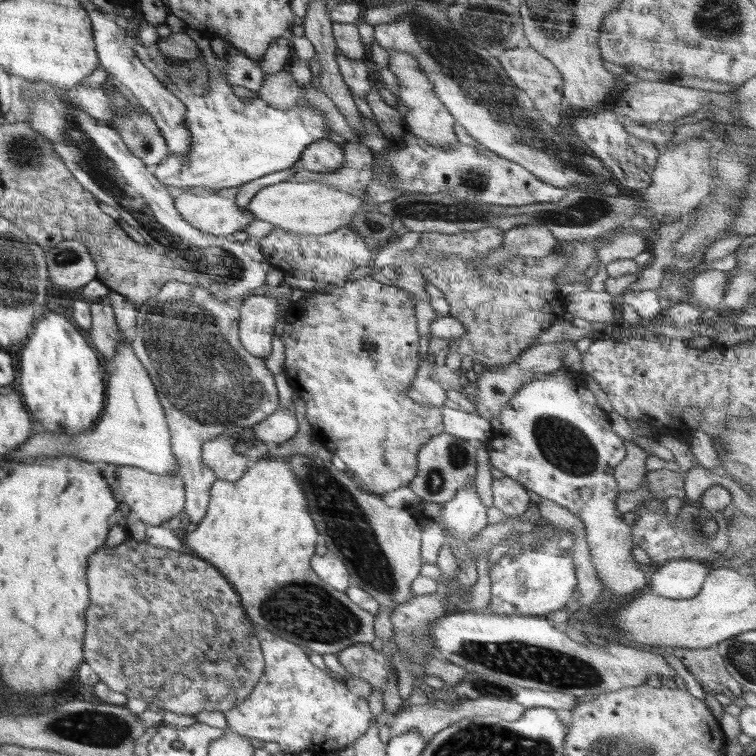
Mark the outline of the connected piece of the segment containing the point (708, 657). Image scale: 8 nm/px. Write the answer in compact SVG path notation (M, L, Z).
M714 645L704 649L673 647L673 652L705 689L713 694L725 694L731 700L742 698L744 690L739 682L728 674L724 661Z

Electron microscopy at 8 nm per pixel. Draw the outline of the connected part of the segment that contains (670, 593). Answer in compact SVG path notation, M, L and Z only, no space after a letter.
M694 558L671 559L651 576L650 590L669 599L689 599L700 592L709 571L709 565Z

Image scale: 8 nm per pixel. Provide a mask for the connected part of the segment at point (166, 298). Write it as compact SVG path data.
M170 281L138 309L136 327L130 338L132 348L148 371L164 409L171 434L171 449L179 464L178 475L185 484L183 511L188 514L190 523L196 525L204 520L211 486L216 481L213 470L202 462L203 444L216 439L224 432L239 437L243 428L252 428L279 408L280 396L274 382L275 374L266 367L264 358L250 354L242 346L239 339L239 322L240 312L226 301L220 302L212 297L208 290Z

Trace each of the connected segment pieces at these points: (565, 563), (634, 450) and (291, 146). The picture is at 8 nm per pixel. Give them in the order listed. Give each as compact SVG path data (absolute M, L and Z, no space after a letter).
M536 548L519 555L502 553L501 557L491 564L489 575L491 576L490 605L481 612L497 615L547 616L550 612L565 609L566 602L572 600L572 594L578 585L570 550L560 553L555 549Z
M625 442L625 459L615 466L614 476L621 491L633 491L643 484L647 473L646 461L650 456L635 442Z
M187 27L185 32L196 42L209 68L210 91L203 96L195 96L186 88L174 84L166 70L157 69L141 40L137 36L132 37L135 40L135 54L140 62L150 69L156 79L177 96L187 108L184 122L185 127L191 131L187 157L183 159L176 153L170 153L166 160L153 167L153 175L160 184L168 189L181 188L181 190L190 188L220 190L241 186L261 176L290 168L294 164L299 165L300 155L309 144L327 139L327 132L332 130L324 121L323 112L310 105L307 100L302 108L295 105L288 110L276 110L268 106L261 96L250 98L250 103L244 104L242 98L232 93L227 77L221 75L222 57L213 53L209 40L193 28Z

